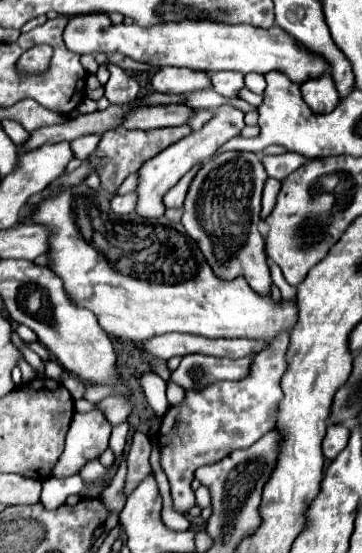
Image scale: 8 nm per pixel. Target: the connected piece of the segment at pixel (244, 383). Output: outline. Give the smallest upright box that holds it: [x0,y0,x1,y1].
[159,333,289,513]

